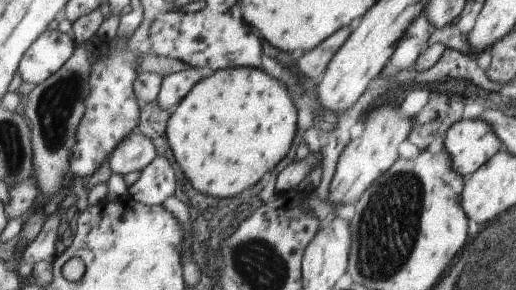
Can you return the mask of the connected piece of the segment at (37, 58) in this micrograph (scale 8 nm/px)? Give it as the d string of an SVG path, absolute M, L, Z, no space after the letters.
M51 26L29 47L20 62L21 80L40 85L54 75L76 51L73 34L63 33Z

